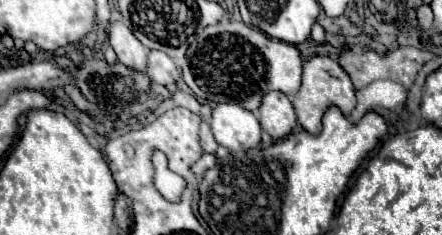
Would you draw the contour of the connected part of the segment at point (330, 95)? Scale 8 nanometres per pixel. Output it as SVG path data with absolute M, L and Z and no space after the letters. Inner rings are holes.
M313 56L305 60L303 64L303 80L301 80L301 90L293 96L293 108L297 112L299 124L309 132L309 134L319 134L321 132L321 118L327 112L327 108L337 106L345 116L353 112L357 106L355 100L355 88L347 76L347 72L329 56Z

